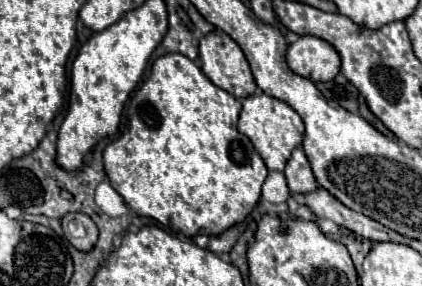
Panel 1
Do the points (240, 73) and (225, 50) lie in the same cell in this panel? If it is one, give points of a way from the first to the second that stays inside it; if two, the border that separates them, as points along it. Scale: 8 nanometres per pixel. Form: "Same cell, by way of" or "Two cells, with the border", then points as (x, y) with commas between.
Same cell, by way of (223, 59)

